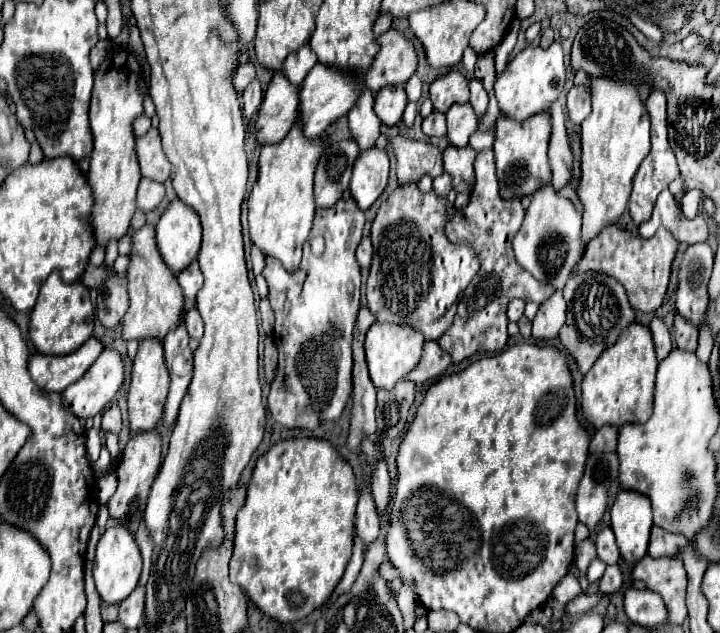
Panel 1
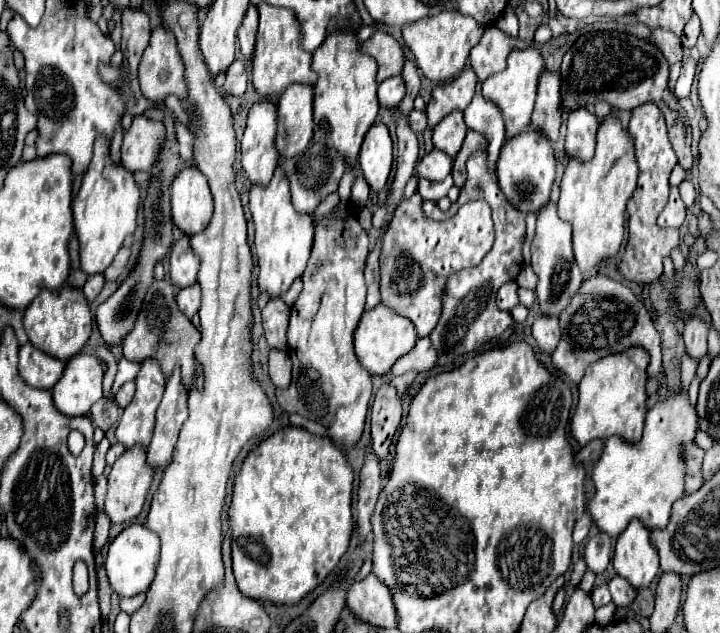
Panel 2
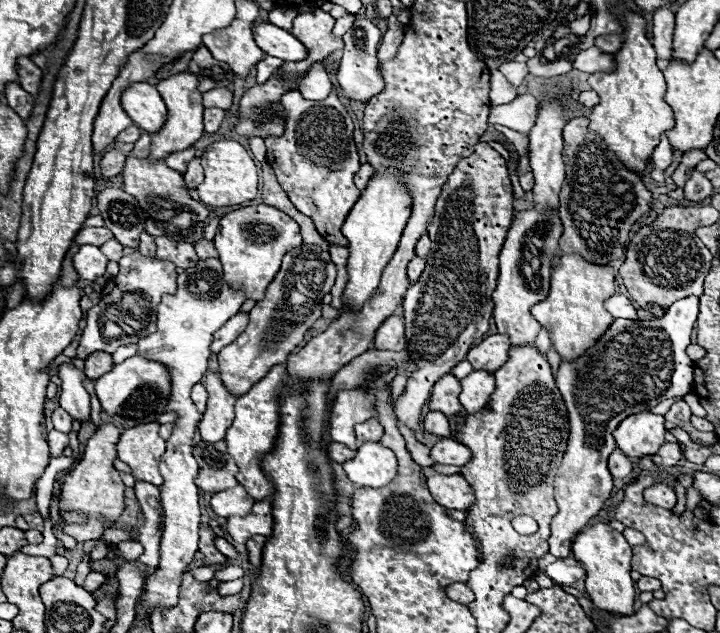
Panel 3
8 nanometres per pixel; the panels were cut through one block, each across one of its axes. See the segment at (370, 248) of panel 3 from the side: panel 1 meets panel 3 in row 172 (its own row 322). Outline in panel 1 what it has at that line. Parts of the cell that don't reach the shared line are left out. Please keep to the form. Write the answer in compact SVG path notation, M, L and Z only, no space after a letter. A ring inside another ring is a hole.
M374 322L366 334L366 360L374 386L394 388L394 384L420 362L422 346L424 346L424 336L416 328L388 324L388 322Z

